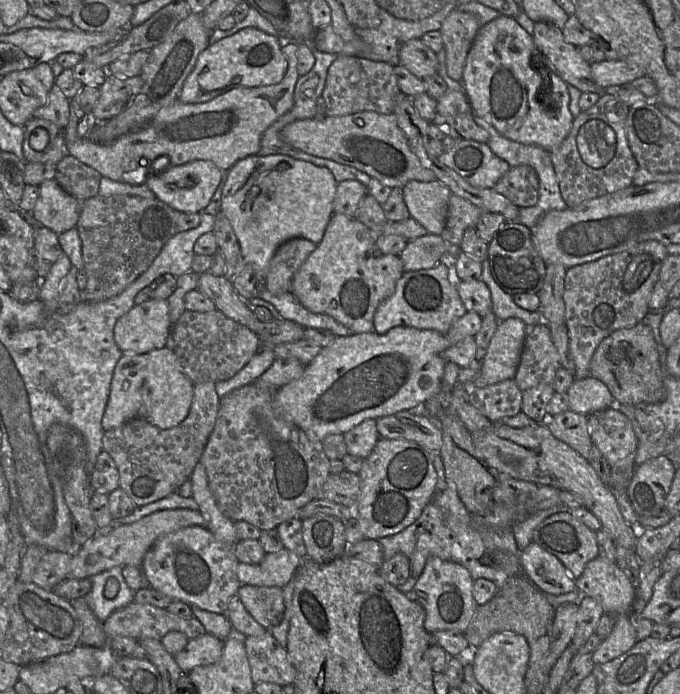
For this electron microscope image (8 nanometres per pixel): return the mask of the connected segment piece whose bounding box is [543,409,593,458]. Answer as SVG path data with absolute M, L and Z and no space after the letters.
M568 409L555 416L546 414L543 421L557 439L588 458L593 445L588 430L588 415Z

